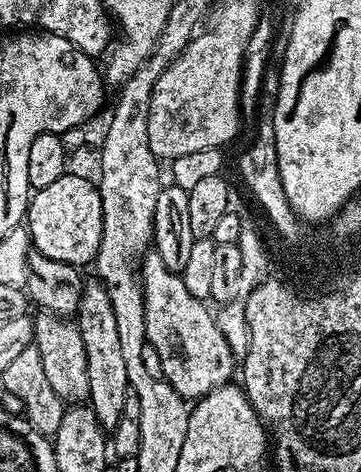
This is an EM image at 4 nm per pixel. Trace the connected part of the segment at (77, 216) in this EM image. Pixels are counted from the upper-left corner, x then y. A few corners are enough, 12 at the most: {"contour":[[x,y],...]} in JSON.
{"contour":[[67,173],[32,192],[32,250],[78,269],[103,237],[92,179]]}

